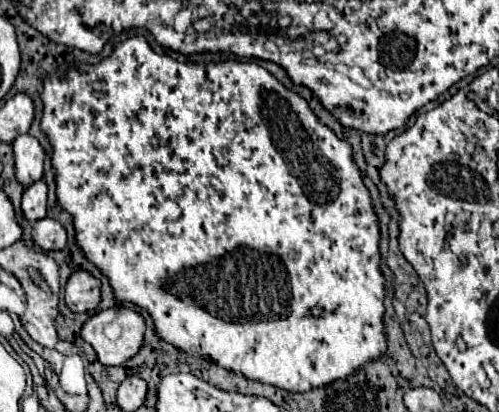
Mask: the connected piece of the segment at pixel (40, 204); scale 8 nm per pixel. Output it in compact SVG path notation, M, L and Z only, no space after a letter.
M39 179L25 189L21 207L23 207L23 213L29 221L37 221L37 219L45 217L45 209L47 209L47 183L45 183L45 179Z

